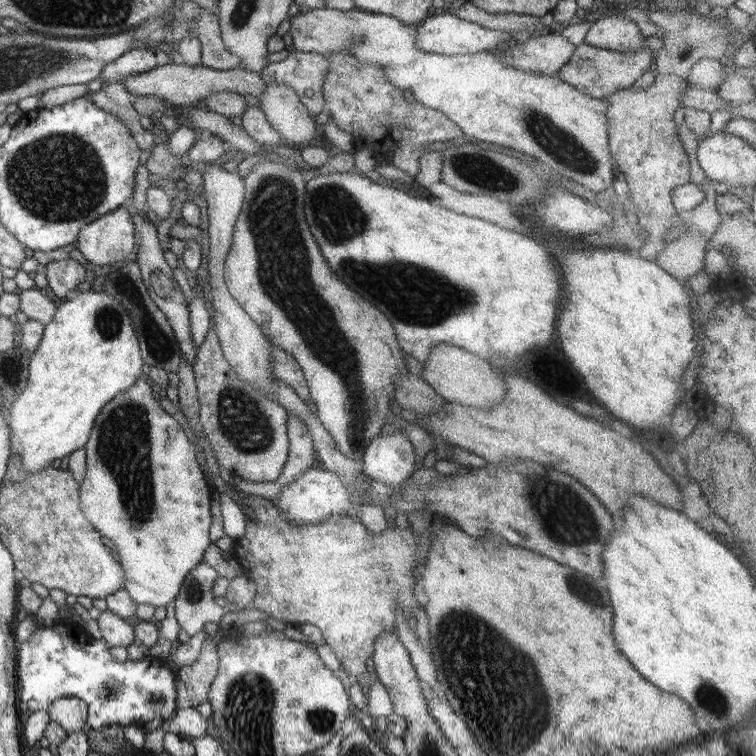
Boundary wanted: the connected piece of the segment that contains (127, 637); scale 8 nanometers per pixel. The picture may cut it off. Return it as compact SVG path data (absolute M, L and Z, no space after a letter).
M107 609L99 613L96 622L101 638L109 647L123 646L126 648L135 641L133 622L119 618Z

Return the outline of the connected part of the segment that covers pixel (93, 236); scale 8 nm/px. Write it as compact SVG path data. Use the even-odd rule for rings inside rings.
M122 207L83 225L74 246L95 266L122 262L133 250L131 215Z

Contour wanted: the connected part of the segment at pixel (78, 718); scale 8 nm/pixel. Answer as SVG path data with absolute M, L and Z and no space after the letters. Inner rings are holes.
M78 698L54 700L46 710L48 718L58 724L66 734L86 727L87 705Z

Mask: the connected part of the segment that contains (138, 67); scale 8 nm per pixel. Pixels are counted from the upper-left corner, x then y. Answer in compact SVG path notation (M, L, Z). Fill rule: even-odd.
M139 45L118 56L113 62L106 64L99 78L105 78L109 83L120 83L127 75L147 72L155 67L155 53L152 48Z

